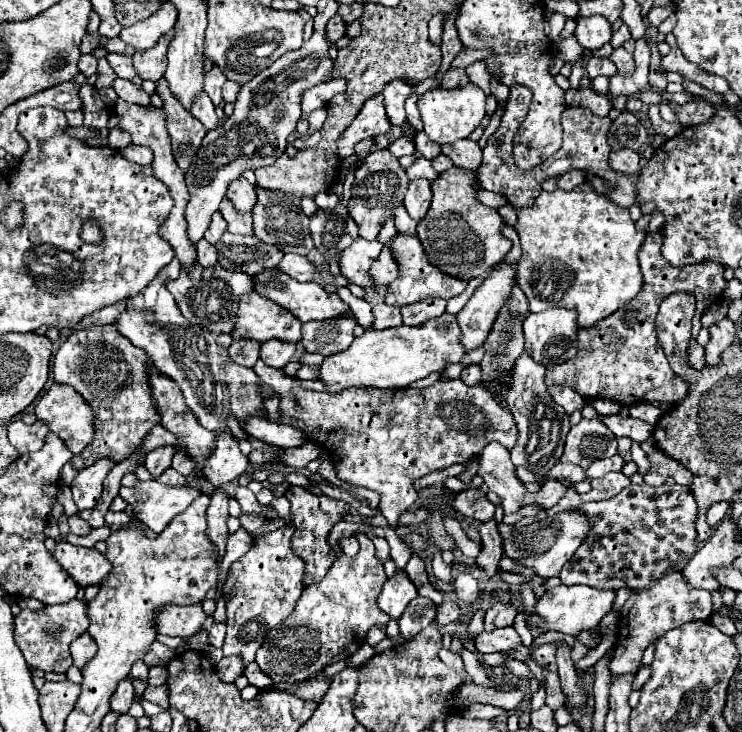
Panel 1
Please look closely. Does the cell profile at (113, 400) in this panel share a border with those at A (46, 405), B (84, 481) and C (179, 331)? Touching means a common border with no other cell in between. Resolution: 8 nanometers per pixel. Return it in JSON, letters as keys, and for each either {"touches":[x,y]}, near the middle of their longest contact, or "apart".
{"A":{"touches":[89,407]},"B":{"touches":[96,461]},"C":{"touches":[134,344]}}

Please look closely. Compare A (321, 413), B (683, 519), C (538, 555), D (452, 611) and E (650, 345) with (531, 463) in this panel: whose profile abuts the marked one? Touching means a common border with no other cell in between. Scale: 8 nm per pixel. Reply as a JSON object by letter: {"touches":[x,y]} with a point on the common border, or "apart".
{"A":{"touches":[517,432]},"B":"apart","C":"apart","D":"apart","E":{"touches":[544,377]}}

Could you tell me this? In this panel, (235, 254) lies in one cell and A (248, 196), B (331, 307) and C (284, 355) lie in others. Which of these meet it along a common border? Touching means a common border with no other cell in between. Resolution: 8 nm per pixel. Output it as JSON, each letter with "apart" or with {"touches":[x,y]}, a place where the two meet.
{"A":"apart","B":{"touches":[266,269]},"C":"apart"}

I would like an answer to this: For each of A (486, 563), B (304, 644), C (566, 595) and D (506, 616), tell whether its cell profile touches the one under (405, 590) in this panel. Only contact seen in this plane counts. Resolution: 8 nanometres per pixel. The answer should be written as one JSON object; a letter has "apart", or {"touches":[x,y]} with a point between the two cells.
{"A":"apart","B":{"touches":[378,605]},"C":"apart","D":"apart"}

